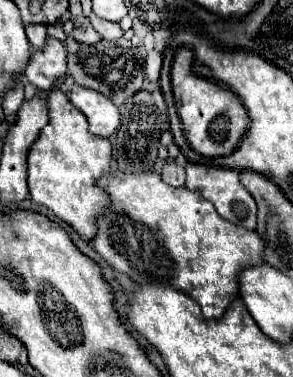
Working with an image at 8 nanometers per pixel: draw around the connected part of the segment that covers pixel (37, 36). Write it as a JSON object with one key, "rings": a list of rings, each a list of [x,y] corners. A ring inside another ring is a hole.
{"rings":[[[27,24],[27,38],[29,38],[29,44],[33,48],[43,48],[45,44],[45,38],[47,38],[47,30],[45,30],[45,24]]]}

